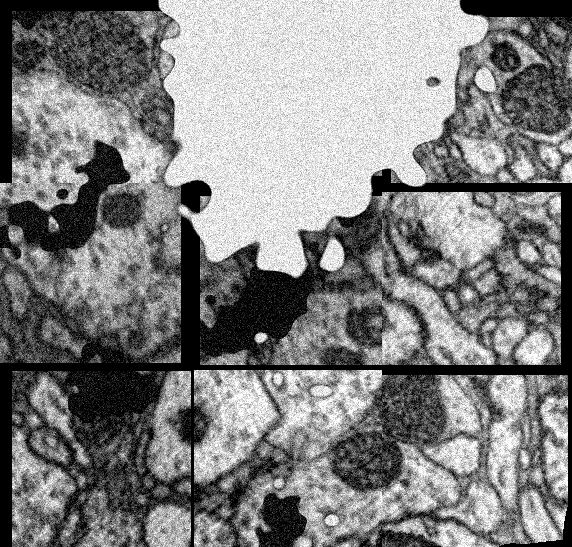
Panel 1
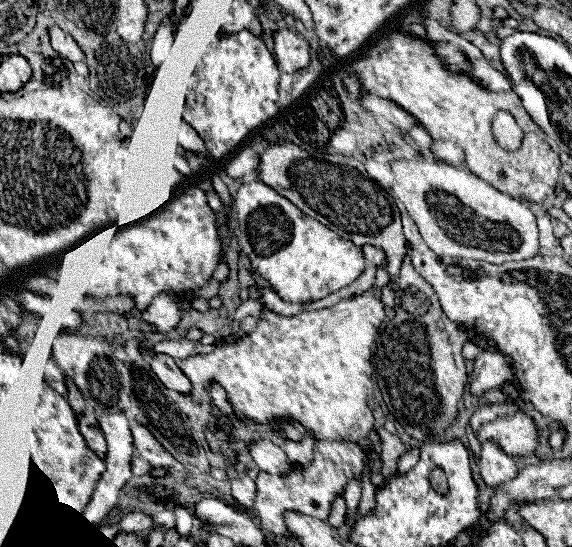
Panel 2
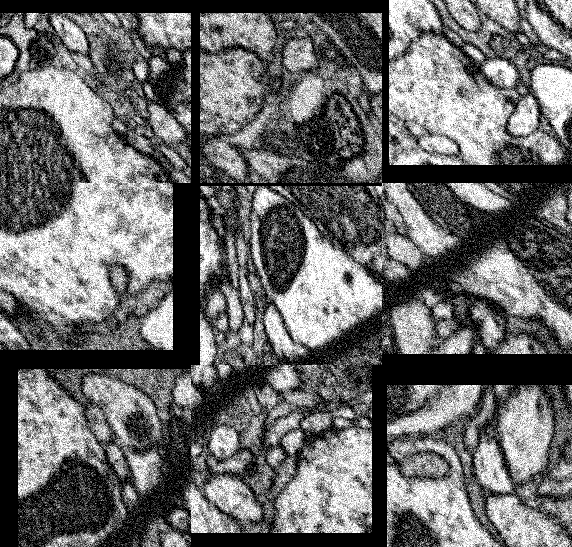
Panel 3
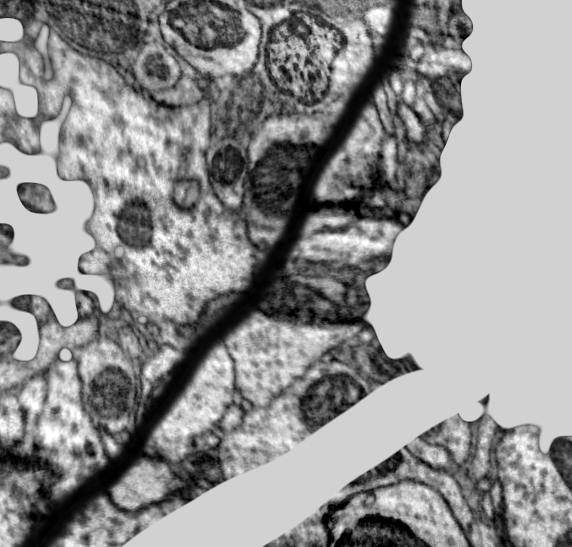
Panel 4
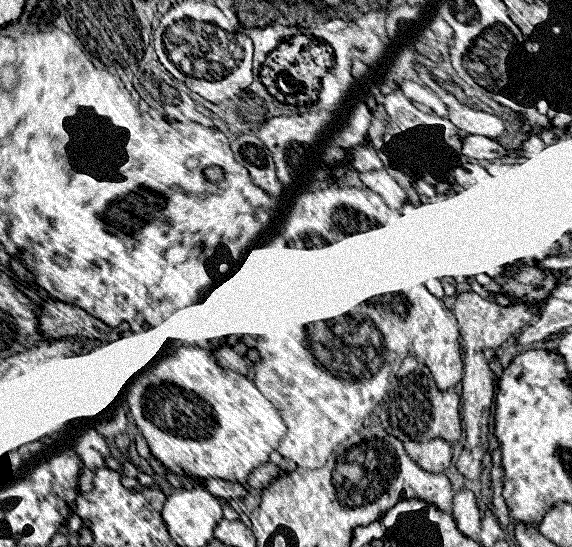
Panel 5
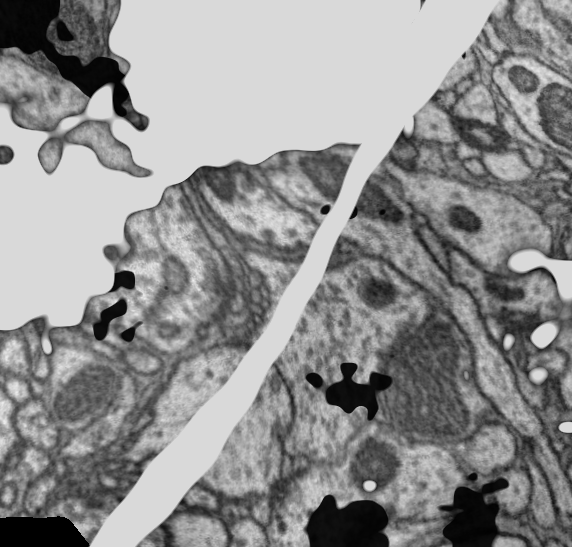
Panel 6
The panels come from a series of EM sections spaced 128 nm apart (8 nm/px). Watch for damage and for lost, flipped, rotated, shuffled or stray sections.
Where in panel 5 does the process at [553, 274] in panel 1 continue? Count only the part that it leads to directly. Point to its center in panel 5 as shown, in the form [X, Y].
[490, 285]

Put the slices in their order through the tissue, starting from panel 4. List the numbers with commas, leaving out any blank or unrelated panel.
4, 5, 1, 6, 2, 3

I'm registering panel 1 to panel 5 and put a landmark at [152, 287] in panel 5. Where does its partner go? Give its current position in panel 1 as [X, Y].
[140, 294]

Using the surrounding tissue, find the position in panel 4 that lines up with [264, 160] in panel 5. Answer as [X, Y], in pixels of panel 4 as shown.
[240, 180]

